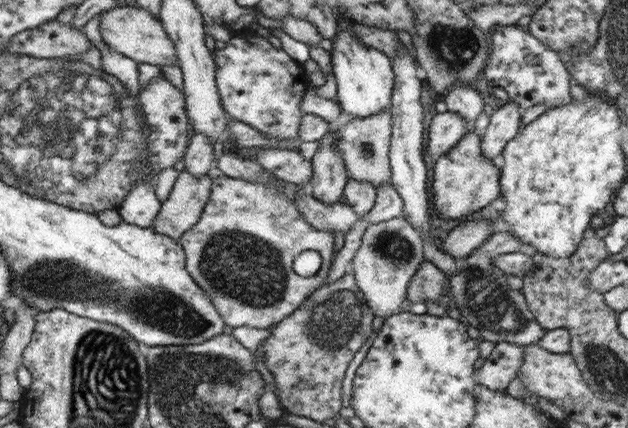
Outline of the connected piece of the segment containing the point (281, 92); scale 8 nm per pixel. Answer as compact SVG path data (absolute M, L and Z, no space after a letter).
M231 36L224 49L215 50L217 62L217 86L221 92L223 109L232 120L252 127L267 138L275 139L275 145L248 147L236 152L242 159L252 160L262 148L297 149L302 141L298 137L301 115L300 99L306 87L306 75L300 65L286 59L282 49L274 47L260 37L248 39Z

